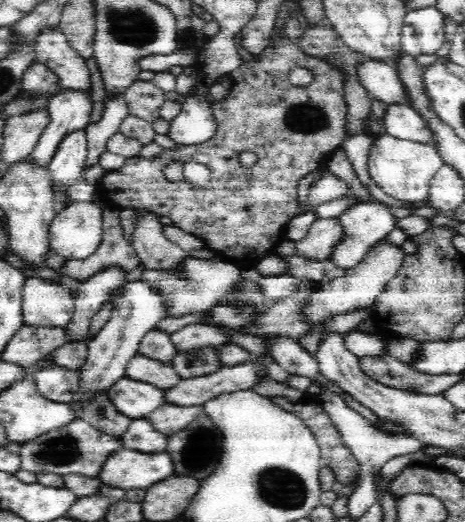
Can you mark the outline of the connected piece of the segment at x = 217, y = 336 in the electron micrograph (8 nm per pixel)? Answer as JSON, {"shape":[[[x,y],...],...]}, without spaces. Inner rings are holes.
{"shape":[[[189,324],[170,335],[176,350],[189,351],[197,348],[213,347],[219,349],[228,345],[230,337],[221,329],[209,324]]]}

